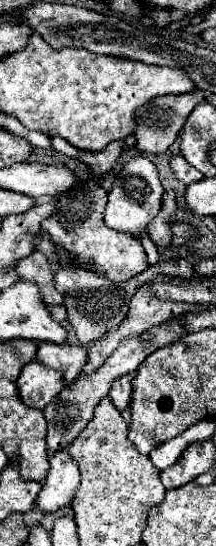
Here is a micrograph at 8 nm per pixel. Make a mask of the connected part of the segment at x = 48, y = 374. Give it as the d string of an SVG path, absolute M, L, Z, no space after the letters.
M31 361L23 367L17 385L25 405L45 409L45 405L49 405L49 401L53 401L53 397L65 389L65 379L61 373L41 365L39 361Z

